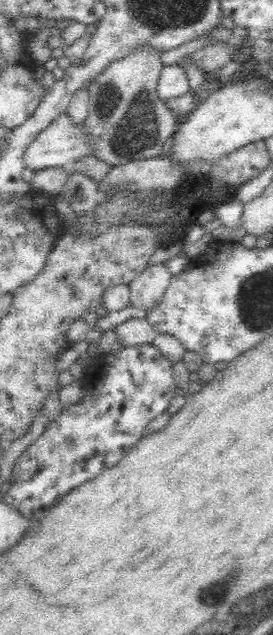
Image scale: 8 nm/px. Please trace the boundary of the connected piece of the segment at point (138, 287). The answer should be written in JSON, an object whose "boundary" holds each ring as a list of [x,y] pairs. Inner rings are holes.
{"boundary":[[[168,263],[148,266],[146,270],[135,276],[130,286],[130,305],[149,312],[159,304],[165,294],[170,280]]]}

